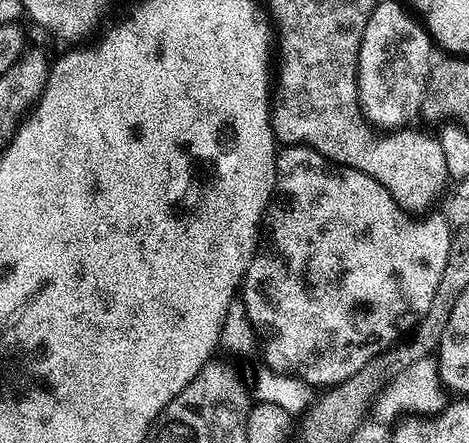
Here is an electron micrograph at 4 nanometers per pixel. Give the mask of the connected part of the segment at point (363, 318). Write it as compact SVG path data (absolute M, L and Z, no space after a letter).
M303 144L284 146L276 153L276 188L272 192L272 201L262 221L262 235L250 266L244 272L242 281L242 305L252 327L261 332L269 332L268 341L264 344L264 360L269 369L283 376L295 377L304 385L331 386L341 384L346 378L358 374L374 358L378 358L389 348L395 348L401 340L411 333L420 319L430 310L430 302L434 302L434 294L438 290L438 282L442 282L442 270L446 270L446 262L450 258L453 225L448 225L444 216L428 216L418 220L413 213L407 211L394 200L390 190L382 186L370 174L362 174L362 170L343 168L334 164L312 148Z

